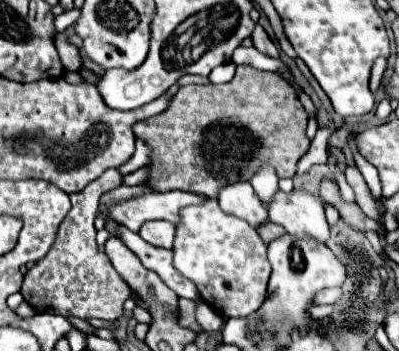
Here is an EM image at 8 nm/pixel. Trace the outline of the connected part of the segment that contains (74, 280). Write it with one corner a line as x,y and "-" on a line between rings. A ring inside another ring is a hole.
108,169
102,173
102,177
86,185
82,191
70,195
72,209
60,223
50,251
42,259
38,259
34,267
28,269
28,273
24,275
20,293
36,311
44,313
46,305
46,311
56,315
74,315
80,319
106,321
116,321
122,315
122,305
130,297
130,287
112,267
110,259
102,251
98,251
94,229
100,197
120,185
122,175
116,169

